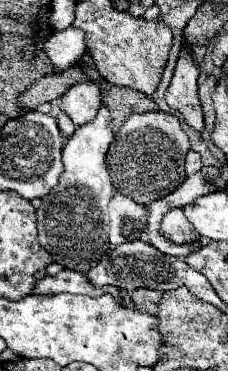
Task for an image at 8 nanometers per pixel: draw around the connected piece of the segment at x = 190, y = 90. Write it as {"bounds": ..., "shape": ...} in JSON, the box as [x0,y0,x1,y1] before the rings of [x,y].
{"bounds":[166,46,204,132],"shape":[[[182,46],[170,88],[166,92],[166,102],[172,110],[176,110],[186,120],[188,126],[202,132],[204,118],[202,118],[202,106],[196,88],[198,74],[200,74],[198,62],[194,60],[192,52],[186,46]]]}

